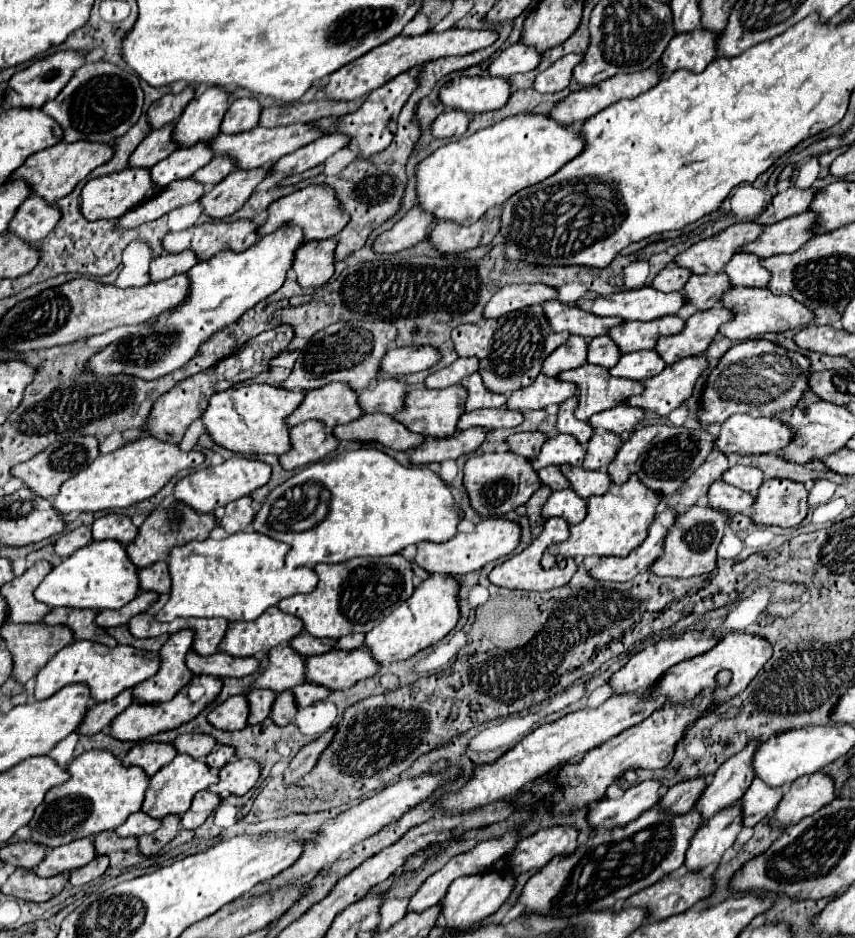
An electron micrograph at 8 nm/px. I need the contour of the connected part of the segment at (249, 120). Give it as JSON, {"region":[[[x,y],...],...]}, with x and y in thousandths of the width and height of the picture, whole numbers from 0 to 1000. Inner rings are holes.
{"region":[[[295,103],[276,106],[269,112],[269,116],[257,133],[257,140],[260,142],[285,142],[288,138],[297,138],[297,133],[302,133],[304,118],[306,118],[306,112],[299,106],[295,106]]]}

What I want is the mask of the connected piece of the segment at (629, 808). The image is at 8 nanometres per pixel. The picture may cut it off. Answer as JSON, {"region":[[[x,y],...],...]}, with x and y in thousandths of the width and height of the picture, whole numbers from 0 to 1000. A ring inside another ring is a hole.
{"region":[[[760,830],[732,841],[725,852],[699,854],[688,867],[690,880],[697,886],[702,886],[702,884],[718,884],[723,880],[742,875],[751,865],[765,860],[772,854],[770,845],[772,839],[774,839],[772,833]]]}

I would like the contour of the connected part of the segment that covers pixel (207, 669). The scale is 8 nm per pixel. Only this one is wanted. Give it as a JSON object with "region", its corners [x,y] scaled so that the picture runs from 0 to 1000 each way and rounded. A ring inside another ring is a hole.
{"region":[[[229,696],[218,698],[218,711],[227,720],[248,720],[248,722],[288,722],[302,713],[302,705],[297,700],[278,703],[267,696],[248,696],[243,700],[234,700]]]}

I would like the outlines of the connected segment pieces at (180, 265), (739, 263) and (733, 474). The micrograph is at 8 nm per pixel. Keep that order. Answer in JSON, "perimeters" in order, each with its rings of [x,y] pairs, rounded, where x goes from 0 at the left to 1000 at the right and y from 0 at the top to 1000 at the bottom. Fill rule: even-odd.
{"perimeters":[[[[218,265],[213,270],[192,270],[182,276],[178,276],[175,293],[178,293],[178,300],[189,300],[189,297],[222,289],[229,280],[232,280],[232,274],[227,274],[227,270],[222,265]]],[[[861,270],[849,280],[847,291],[858,306],[896,306],[901,300],[901,291],[889,283],[889,276],[877,270]]],[[[858,496],[854,498],[847,506],[844,506],[844,513],[851,515],[851,517],[858,517],[868,523],[875,523],[875,526],[884,526],[887,519],[891,517],[894,513],[894,506],[889,500],[884,498],[873,498],[873,496]]]]}

